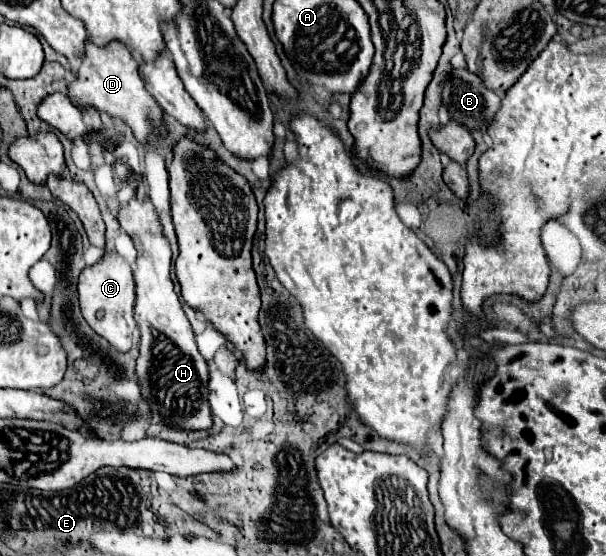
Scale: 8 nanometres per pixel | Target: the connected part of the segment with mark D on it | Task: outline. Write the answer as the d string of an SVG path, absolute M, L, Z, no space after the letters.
M87 41L85 59L81 61L77 71L77 81L69 85L69 99L73 99L77 107L95 107L109 113L111 117L121 119L125 125L131 127L135 139L143 145L169 135L169 129L163 121L163 109L145 89L145 83L139 75L139 63L123 43L109 43L109 47L93 47L93 43Z

